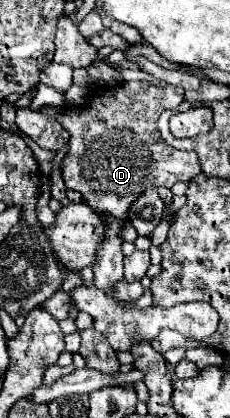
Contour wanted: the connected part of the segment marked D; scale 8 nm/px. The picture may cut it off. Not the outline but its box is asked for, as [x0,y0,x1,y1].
[59,81,201,297]

